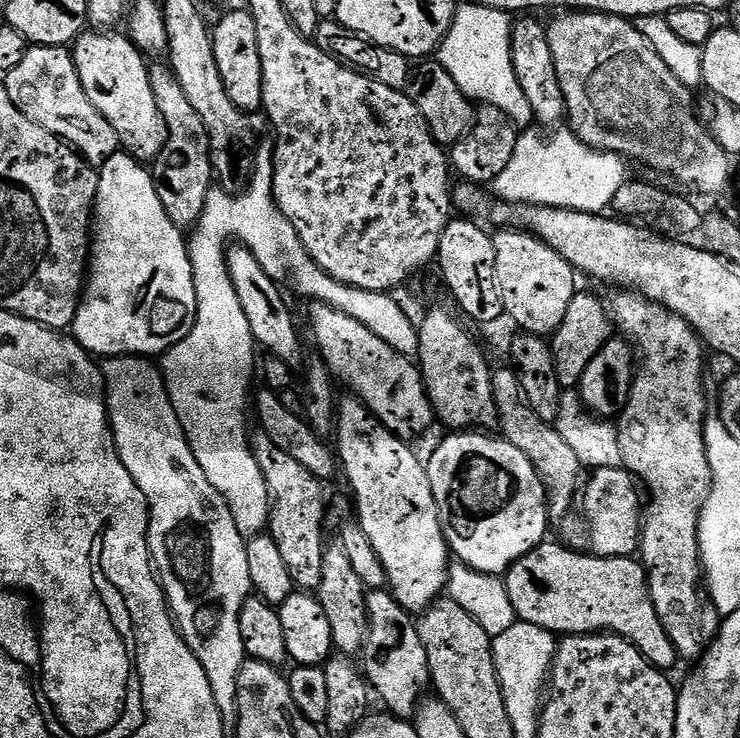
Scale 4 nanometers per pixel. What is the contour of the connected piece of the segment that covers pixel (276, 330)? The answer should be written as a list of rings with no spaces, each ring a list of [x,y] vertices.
[[[232,246],[226,252],[228,273],[234,282],[234,294],[238,294],[238,302],[242,302],[242,314],[246,314],[246,322],[250,322],[252,339],[265,349],[265,353],[282,358],[289,366],[295,365],[300,356],[300,336],[296,333],[296,320],[284,301],[281,285],[262,270],[262,266],[254,258],[249,248]]]

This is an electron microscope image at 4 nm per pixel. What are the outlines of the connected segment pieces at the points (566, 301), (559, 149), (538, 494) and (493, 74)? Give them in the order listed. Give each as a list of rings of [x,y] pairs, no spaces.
[[[500,230],[492,236],[496,255],[496,289],[500,291],[500,301],[504,303],[507,319],[517,324],[517,329],[541,338],[551,337],[558,330],[562,318],[566,318],[566,309],[577,294],[578,273],[570,267],[552,248],[547,248],[535,236],[519,230]]]
[[[568,128],[546,130],[544,134],[534,129],[525,129],[523,131],[525,133],[522,132],[517,137],[514,154],[510,158],[509,165],[492,183],[492,190],[495,192],[493,195],[509,204],[544,205],[556,209],[574,209],[576,212],[596,215],[607,211],[612,205],[612,200],[617,196],[618,190],[628,180],[628,176],[626,176],[626,167],[628,166],[624,158],[615,152],[596,150],[578,139]]]
[[[456,430],[437,446],[432,452],[432,457],[427,457],[426,467],[428,469],[428,477],[430,478],[430,486],[432,493],[436,499],[436,505],[440,511],[440,522],[444,526],[444,537],[448,540],[448,546],[451,555],[455,557],[459,563],[464,564],[467,568],[472,568],[475,572],[481,572],[486,576],[503,577],[508,569],[522,559],[526,554],[530,554],[541,544],[545,543],[548,532],[549,513],[546,509],[546,493],[544,483],[538,474],[538,470],[534,470],[534,466],[526,454],[522,454],[522,450],[518,450],[518,446],[514,446],[510,441],[501,438],[499,435],[487,436],[486,433],[480,432],[484,430]]]
[[[474,2],[468,4],[461,3],[453,14],[448,32],[444,35],[438,49],[438,62],[458,82],[462,94],[466,94],[469,100],[484,104],[489,104],[492,108],[497,108],[504,117],[513,125],[522,124],[528,126],[533,123],[534,117],[530,102],[526,102],[526,94],[522,94],[522,86],[518,86],[518,74],[514,74],[514,62],[510,54],[510,38],[512,37],[513,17],[509,13],[497,8],[487,8],[478,6]]]

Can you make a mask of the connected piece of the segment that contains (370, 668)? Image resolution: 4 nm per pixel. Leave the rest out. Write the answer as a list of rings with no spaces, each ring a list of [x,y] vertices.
[[[369,591],[366,599],[368,632],[364,635],[364,646],[358,656],[359,667],[371,691],[380,695],[381,702],[388,707],[385,709],[391,715],[401,718],[415,717],[416,705],[422,699],[420,684],[427,685],[430,680],[426,646],[422,646],[422,638],[416,629],[417,621],[387,591]]]

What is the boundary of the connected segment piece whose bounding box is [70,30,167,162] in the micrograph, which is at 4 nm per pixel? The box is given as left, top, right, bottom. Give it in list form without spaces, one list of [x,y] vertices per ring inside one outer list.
[[[108,30],[81,32],[70,48],[72,61],[78,70],[82,90],[86,90],[86,98],[90,98],[94,110],[98,110],[98,114],[110,122],[119,147],[141,162],[152,162],[164,148],[167,133],[158,102],[154,102],[154,90],[148,77],[150,66],[145,53],[127,35],[112,35],[116,34]]]

